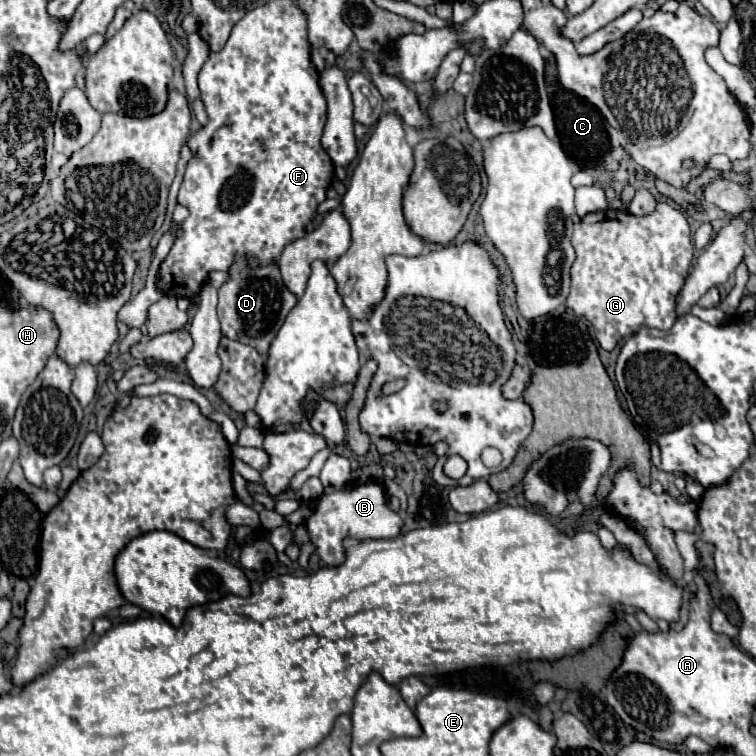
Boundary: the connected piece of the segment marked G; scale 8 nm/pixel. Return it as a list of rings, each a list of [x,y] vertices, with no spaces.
[[[659,203],[655,211],[647,217],[635,217],[617,209],[589,213],[575,225],[571,241],[577,259],[571,267],[571,291],[567,297],[567,307],[571,307],[575,315],[591,321],[597,341],[605,351],[613,351],[623,339],[631,337],[641,327],[653,327],[663,331],[671,329],[677,319],[675,301],[685,285],[685,277],[689,275],[693,259],[689,223],[679,209],[667,203]]]

